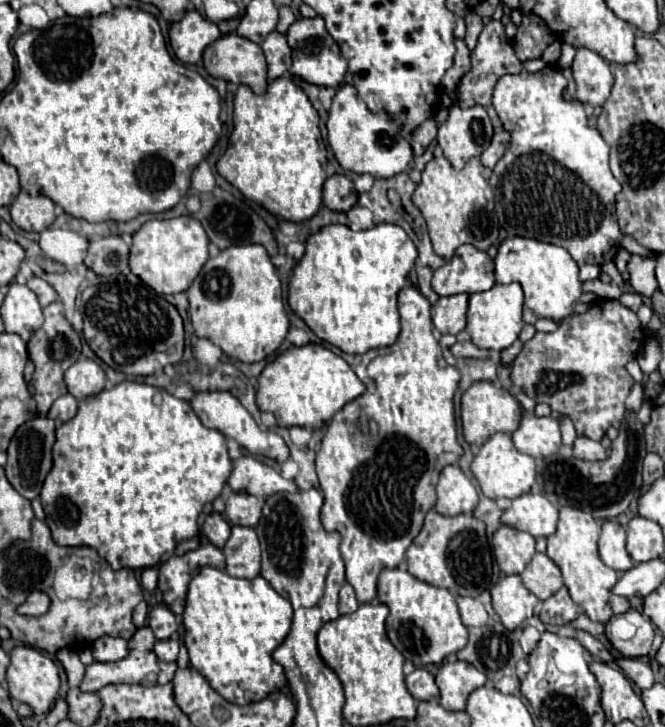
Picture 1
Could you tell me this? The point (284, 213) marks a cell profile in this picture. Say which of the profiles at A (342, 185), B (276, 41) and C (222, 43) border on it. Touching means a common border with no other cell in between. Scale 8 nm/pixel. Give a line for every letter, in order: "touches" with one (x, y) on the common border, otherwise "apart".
A: touches (321, 190)
B: touches (278, 77)
C: touches (254, 91)

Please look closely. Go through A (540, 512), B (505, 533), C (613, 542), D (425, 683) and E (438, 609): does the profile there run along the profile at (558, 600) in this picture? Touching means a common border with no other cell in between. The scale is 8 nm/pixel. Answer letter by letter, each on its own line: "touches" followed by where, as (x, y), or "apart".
A: apart
B: apart
C: apart
D: apart
E: apart

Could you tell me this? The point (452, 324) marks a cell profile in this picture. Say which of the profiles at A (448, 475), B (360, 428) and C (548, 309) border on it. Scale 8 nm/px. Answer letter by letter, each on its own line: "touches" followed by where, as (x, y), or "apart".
A: apart
B: touches (431, 319)
C: apart

